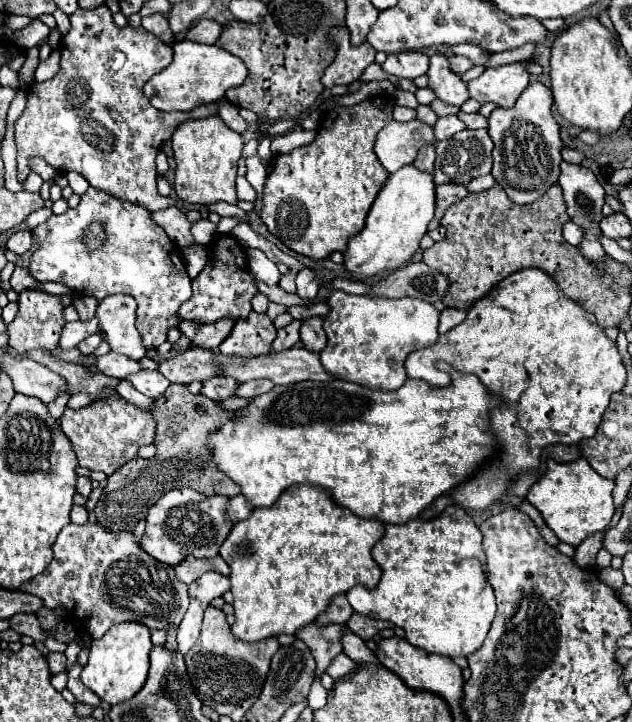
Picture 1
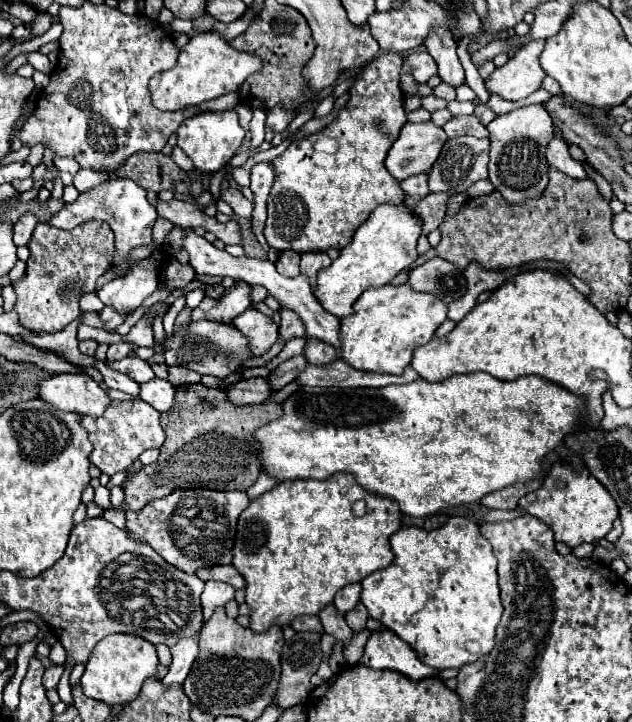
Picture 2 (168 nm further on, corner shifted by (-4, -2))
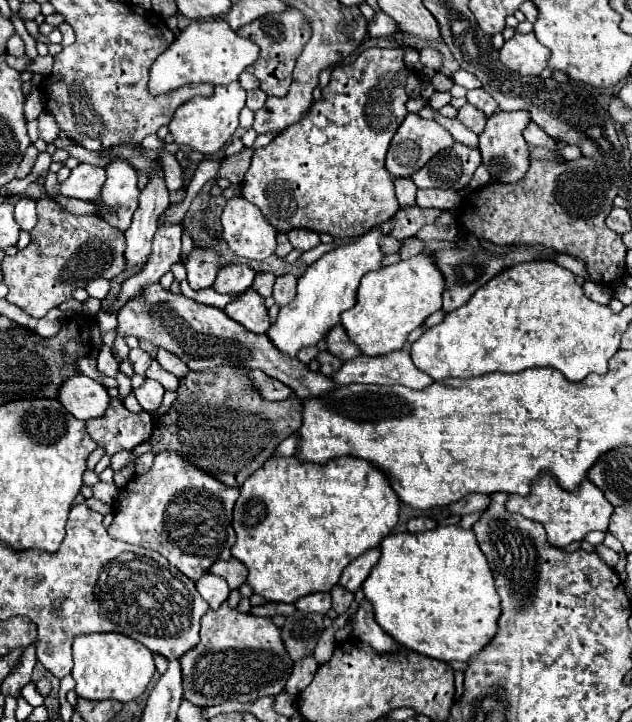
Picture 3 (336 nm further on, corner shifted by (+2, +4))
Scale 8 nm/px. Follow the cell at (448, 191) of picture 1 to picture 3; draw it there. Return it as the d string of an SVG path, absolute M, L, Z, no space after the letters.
M411 205L407 209L399 209L395 215L393 215L393 229L391 229L391 235L397 237L397 241L403 241L403 239L409 239L409 237L415 237L415 233L427 225L427 223L435 223L435 219L441 215L439 209L425 209L425 207L419 207L419 205Z

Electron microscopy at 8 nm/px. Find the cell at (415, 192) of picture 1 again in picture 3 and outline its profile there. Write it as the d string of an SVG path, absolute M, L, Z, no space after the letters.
M379 227L369 229L365 235L355 239L353 243L335 247L333 251L325 253L321 259L317 259L301 277L297 285L297 297L293 303L283 307L279 311L277 321L269 327L267 337L271 343L285 351L287 355L295 357L295 353L301 347L317 345L325 337L325 333L339 323L339 317L343 311L351 309L355 305L357 287L365 273L381 269L381 259L385 257L381 249L381 241L385 239L385 233Z

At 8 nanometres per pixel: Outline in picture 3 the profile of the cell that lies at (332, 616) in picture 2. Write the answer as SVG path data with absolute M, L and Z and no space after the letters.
M311 593L309 597L301 597L295 605L303 613L327 615L331 611L331 595L329 593Z

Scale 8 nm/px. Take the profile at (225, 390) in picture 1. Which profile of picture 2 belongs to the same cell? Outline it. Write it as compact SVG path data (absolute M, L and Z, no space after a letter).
M253 377L253 379L243 379L233 383L227 389L227 395L233 403L237 405L247 405L247 403L265 403L269 401L273 389L269 387L269 381L265 377Z

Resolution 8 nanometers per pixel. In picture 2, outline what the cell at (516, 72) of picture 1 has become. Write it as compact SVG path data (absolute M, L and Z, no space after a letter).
M533 39L521 47L503 67L493 71L491 79L485 83L487 91L497 93L507 101L519 101L537 91L545 79L545 73L539 67L543 47L543 39Z

